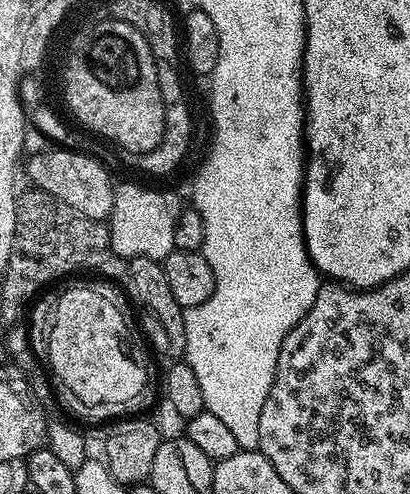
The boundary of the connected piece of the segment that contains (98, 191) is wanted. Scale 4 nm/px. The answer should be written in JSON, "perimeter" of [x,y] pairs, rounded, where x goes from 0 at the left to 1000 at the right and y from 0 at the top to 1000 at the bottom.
{"perimeter":[[[122,298],[110,310],[88,310],[68,326],[68,358],[85,381],[100,383],[149,405],[151,411],[180,419],[200,437],[215,437],[224,445],[251,449],[273,431],[278,411],[278,366],[263,360],[254,334],[212,318],[205,310],[183,310],[166,298]]]}

